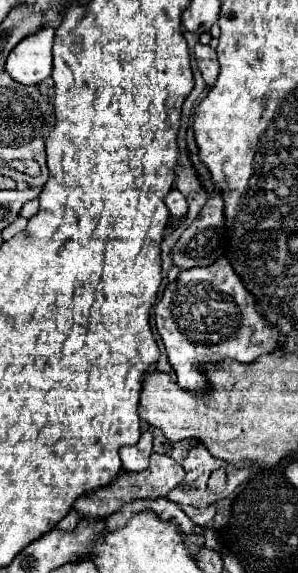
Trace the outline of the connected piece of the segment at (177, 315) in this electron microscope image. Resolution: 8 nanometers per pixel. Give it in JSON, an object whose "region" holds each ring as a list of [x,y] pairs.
{"region":[[[218,259],[210,267],[182,271],[176,281],[166,285],[154,313],[156,329],[176,373],[176,381],[182,389],[192,393],[208,391],[206,375],[200,371],[202,361],[234,357],[240,363],[248,363],[258,355],[280,349],[282,337],[254,311],[254,297],[242,287],[226,259]]]}

